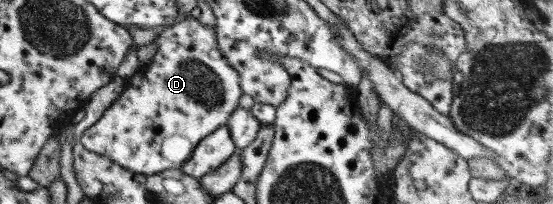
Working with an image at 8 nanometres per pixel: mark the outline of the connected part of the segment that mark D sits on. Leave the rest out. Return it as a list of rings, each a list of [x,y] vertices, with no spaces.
[[[184,17],[163,29],[152,42],[158,45],[158,49],[150,63],[141,66],[137,79],[124,87],[98,121],[90,125],[78,139],[82,148],[98,157],[109,158],[126,171],[144,175],[180,168],[201,139],[225,126],[242,95],[238,74],[220,53],[215,30],[211,27],[202,25],[192,17]]]

